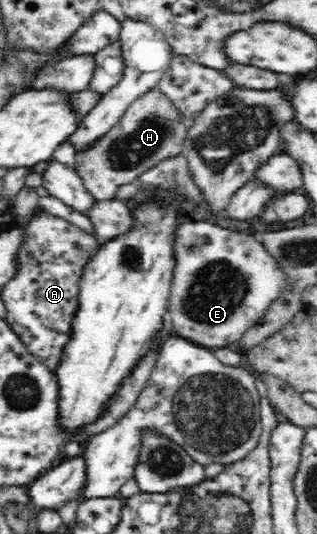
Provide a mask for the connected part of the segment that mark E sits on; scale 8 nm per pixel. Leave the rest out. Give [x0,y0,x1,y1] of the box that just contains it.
[167,215,290,348]

